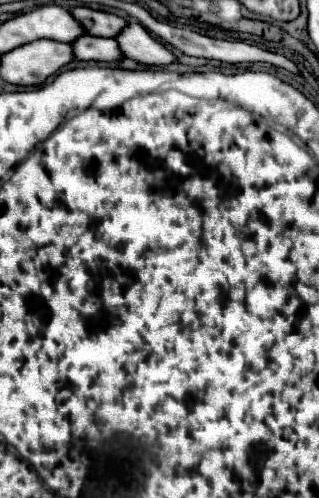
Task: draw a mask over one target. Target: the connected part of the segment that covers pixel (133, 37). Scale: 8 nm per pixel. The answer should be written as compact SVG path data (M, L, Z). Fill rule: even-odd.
M129 23L117 37L117 43L125 57L135 59L141 65L165 67L177 61L177 57L159 41L155 41L145 27L139 23Z

